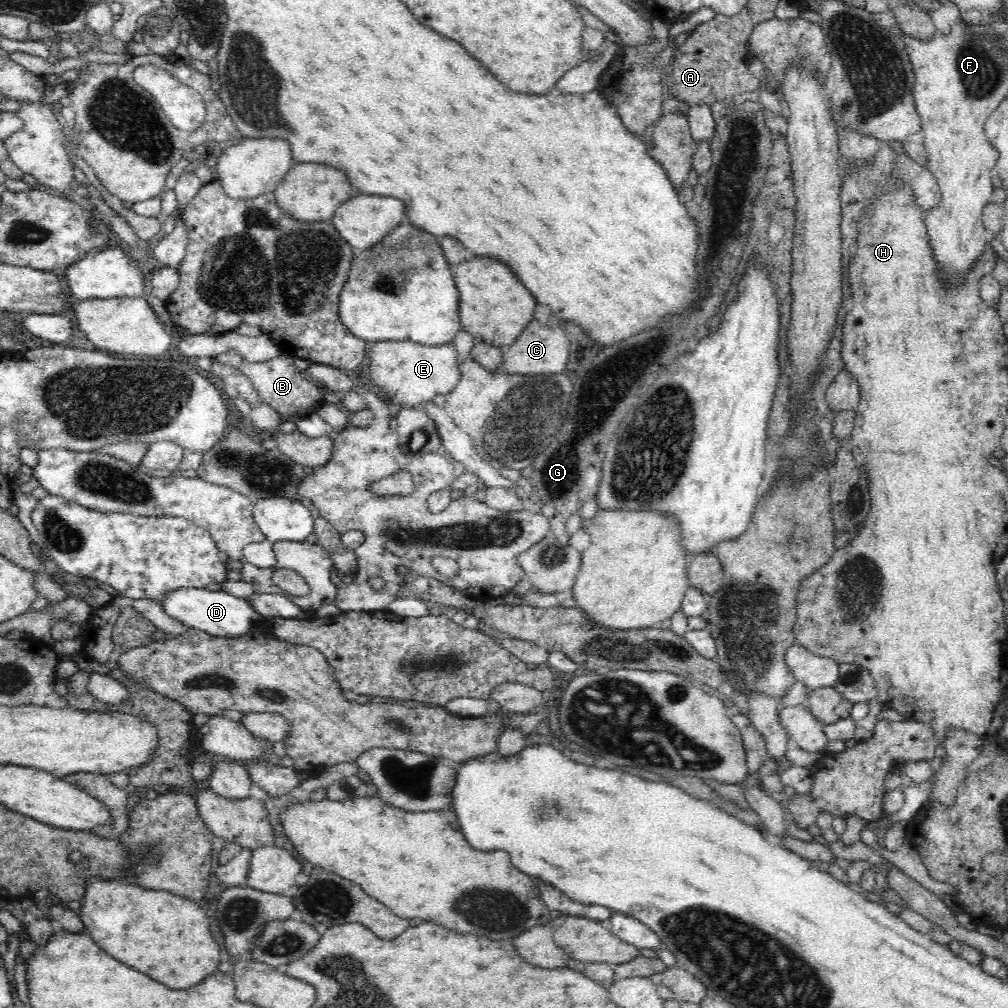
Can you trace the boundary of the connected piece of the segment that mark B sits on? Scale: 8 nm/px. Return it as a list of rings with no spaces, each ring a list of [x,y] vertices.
[[[281,351],[276,358],[266,362],[248,362],[236,353],[228,352],[218,354],[211,358],[212,363],[230,366],[241,371],[258,389],[264,403],[275,409],[284,421],[294,421],[302,415],[308,415],[324,404],[323,389],[320,384],[313,382],[306,376],[305,371],[300,371],[295,366],[295,357]]]

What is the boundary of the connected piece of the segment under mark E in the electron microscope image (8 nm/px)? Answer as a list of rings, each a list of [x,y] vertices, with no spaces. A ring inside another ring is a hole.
[[[381,341],[370,350],[370,379],[373,388],[396,409],[401,406],[417,407],[436,396],[447,396],[460,382],[459,354],[454,342],[440,346],[424,346],[411,341]]]

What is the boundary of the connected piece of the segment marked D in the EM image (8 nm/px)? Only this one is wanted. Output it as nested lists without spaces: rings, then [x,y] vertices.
[[[204,588],[174,590],[161,601],[167,614],[179,622],[206,634],[220,638],[238,638],[248,634],[254,626],[262,625],[266,618],[250,603],[250,599],[233,596],[227,592],[210,591]]]

